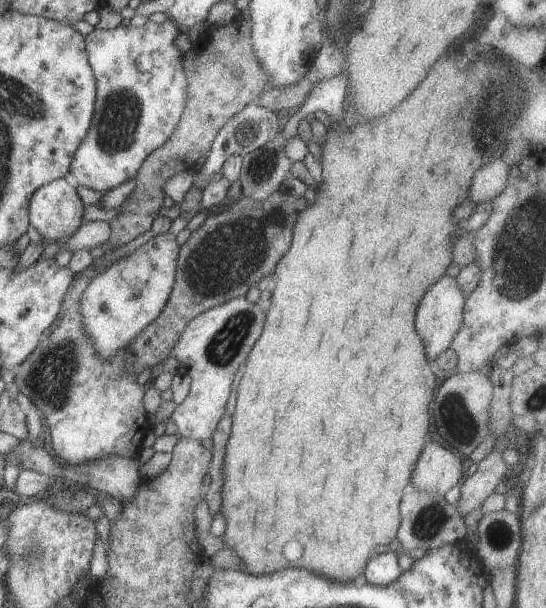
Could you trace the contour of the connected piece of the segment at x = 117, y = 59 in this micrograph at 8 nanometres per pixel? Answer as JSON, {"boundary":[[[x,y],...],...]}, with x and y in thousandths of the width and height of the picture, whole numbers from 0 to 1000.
{"boundary":[[[273,31],[258,43],[227,36],[205,48],[176,44],[156,61],[156,82],[174,123],[178,158],[168,202],[137,248],[128,276],[147,306],[192,319],[236,299],[249,291],[269,258],[300,240],[322,215],[341,176],[344,143],[335,112],[339,90],[319,71],[333,53],[311,31],[297,38]]]}

